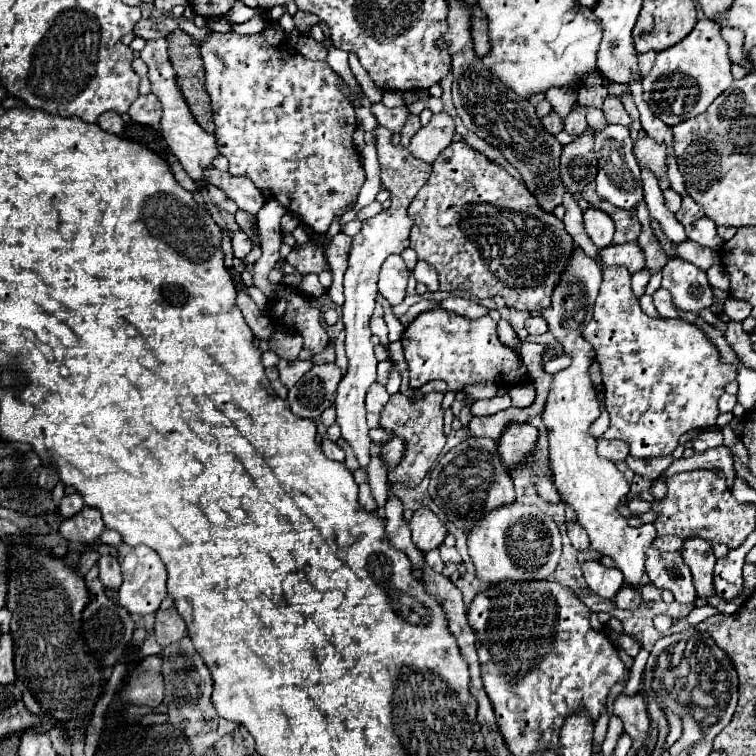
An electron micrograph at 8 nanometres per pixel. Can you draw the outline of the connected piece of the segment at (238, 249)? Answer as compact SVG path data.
M242 230L232 232L232 250L236 258L244 258L250 252L250 246L252 246L252 240Z

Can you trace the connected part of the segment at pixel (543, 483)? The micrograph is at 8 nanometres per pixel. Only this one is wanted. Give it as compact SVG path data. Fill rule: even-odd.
M536 476L534 482L536 482L536 488L538 488L538 494L544 500L548 500L548 502L560 502L560 496L558 496L558 492L556 492L556 488L554 488L554 484L552 484L550 478Z

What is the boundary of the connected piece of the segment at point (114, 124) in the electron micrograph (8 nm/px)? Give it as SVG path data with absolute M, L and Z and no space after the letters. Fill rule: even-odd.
M104 112L100 118L98 118L98 126L106 132L112 132L112 134L120 134L122 128L124 128L124 122L120 118L120 114L116 112Z

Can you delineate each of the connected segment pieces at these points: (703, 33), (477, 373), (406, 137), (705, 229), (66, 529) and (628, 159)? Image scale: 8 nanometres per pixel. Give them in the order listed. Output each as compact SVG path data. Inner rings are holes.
M708 18L698 20L694 30L684 40L664 52L658 52L652 72L642 78L644 100L664 124L680 124L682 120L704 112L714 98L730 88L734 82L730 66L732 62L728 56L728 44L722 40L720 24Z
M440 306L422 312L404 332L402 348L410 370L410 386L420 388L430 380L444 380L450 390L460 392L468 384L492 382L500 388L530 384L530 372L516 350L504 346L496 334L496 322L490 316L478 320L462 318Z
M408 116L408 122L404 124L404 128L402 128L402 132L400 132L400 136L402 136L402 146L404 148L408 148L408 144L410 144L410 140L412 140L412 136L416 134L420 130L420 120L418 120L418 116Z
M700 218L694 224L686 226L686 236L700 246L708 246L712 250L718 250L722 246L722 238L716 234L716 226L712 224L710 218Z
M84 506L76 516L62 520L60 524L60 534L70 540L70 542L98 542L100 534L104 532L104 522L100 518L100 512L94 508Z
M608 124L602 132L596 132L594 136L594 154L598 154L598 174L596 174L596 192L610 204L622 208L622 210L636 210L638 204L644 198L642 190L642 174L640 166L634 160L632 154L632 138L630 130L618 124Z

